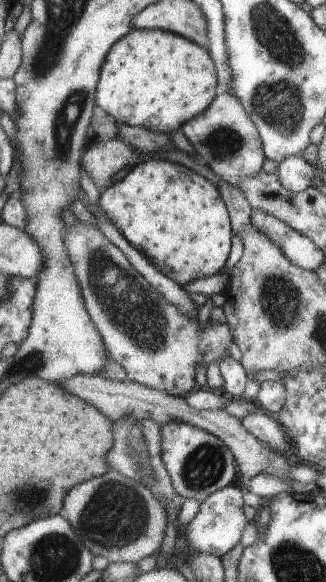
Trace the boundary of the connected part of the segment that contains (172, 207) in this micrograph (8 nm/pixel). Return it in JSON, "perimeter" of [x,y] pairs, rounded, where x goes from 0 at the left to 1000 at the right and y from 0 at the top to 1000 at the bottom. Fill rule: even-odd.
{"perimeter":[[[457,270],[457,275],[405,285],[368,313],[313,326],[301,352],[310,364],[365,392],[377,409],[429,430],[494,471],[543,488],[567,491],[574,485],[653,474],[690,462],[715,409],[696,356],[672,325],[574,287],[485,270]]]}

